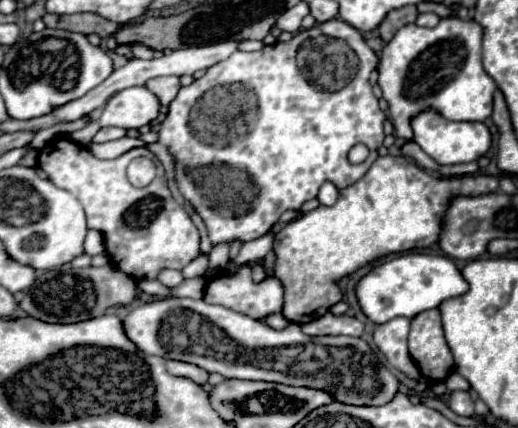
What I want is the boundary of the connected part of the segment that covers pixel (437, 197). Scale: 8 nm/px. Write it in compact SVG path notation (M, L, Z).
M379 157L363 179L339 193L333 207L317 207L303 213L275 235L275 277L285 287L285 319L301 325L325 315L343 297L339 287L329 287L337 279L377 257L439 243L445 213L455 197L477 197L497 191L499 177L493 175L435 179L403 157Z

